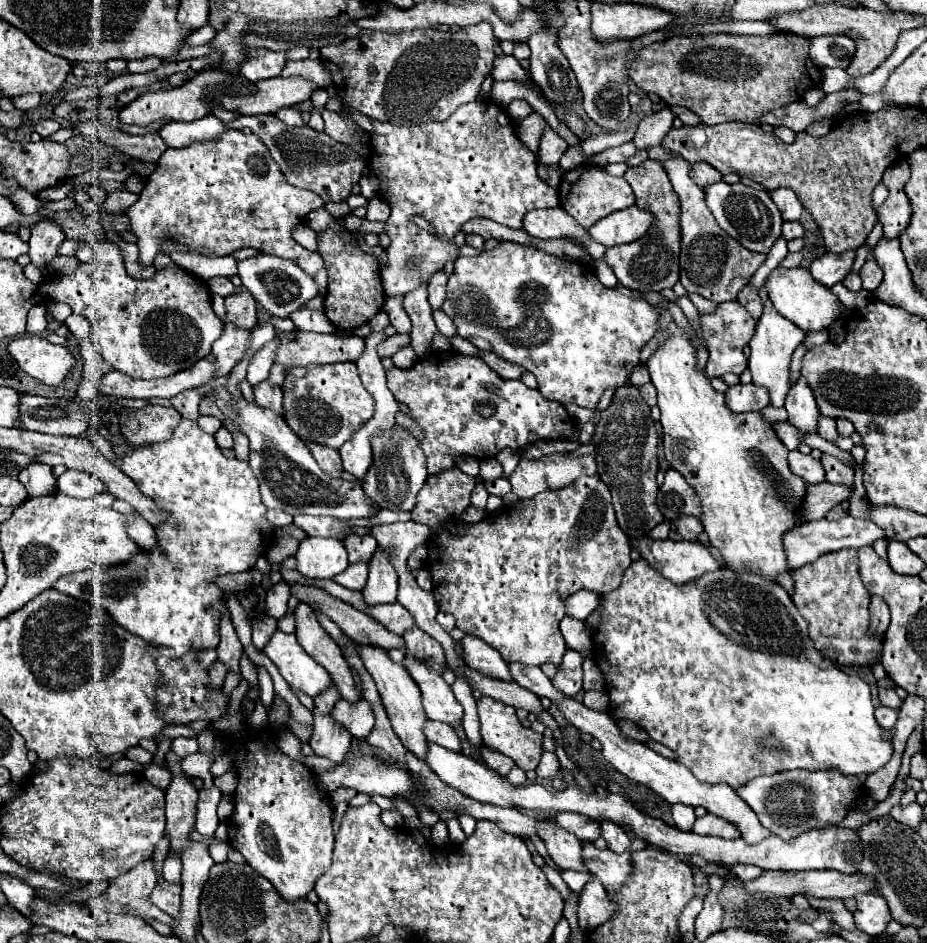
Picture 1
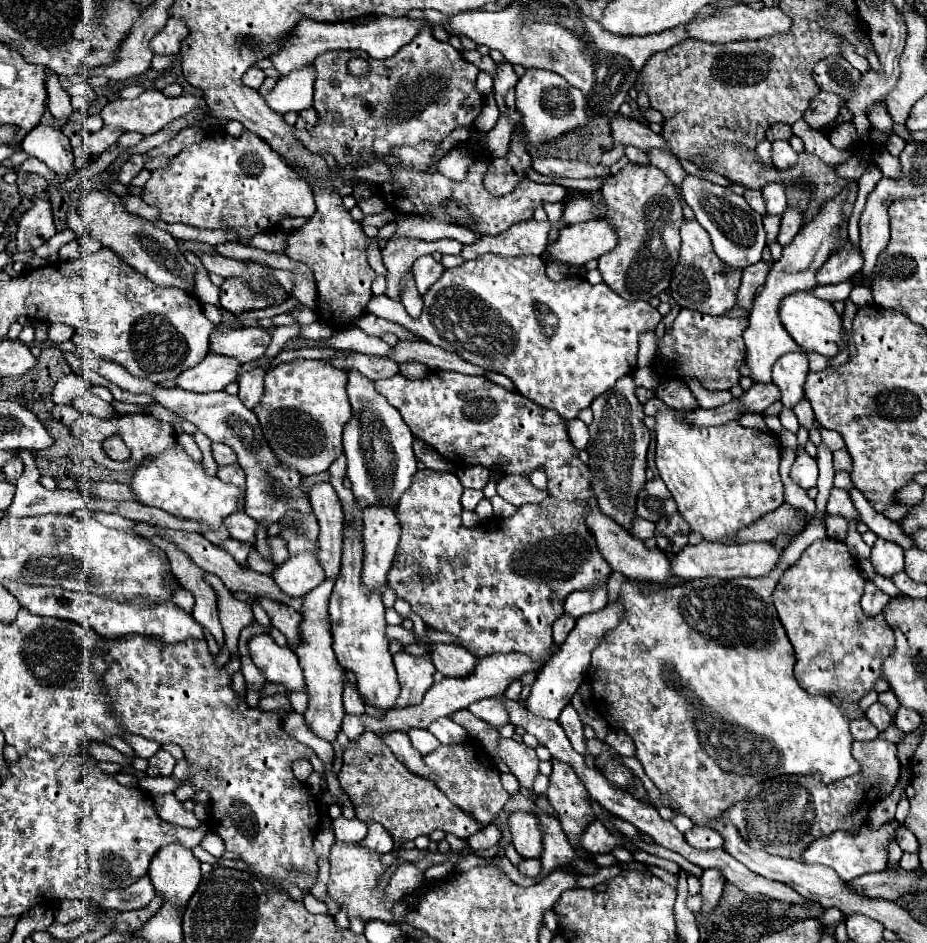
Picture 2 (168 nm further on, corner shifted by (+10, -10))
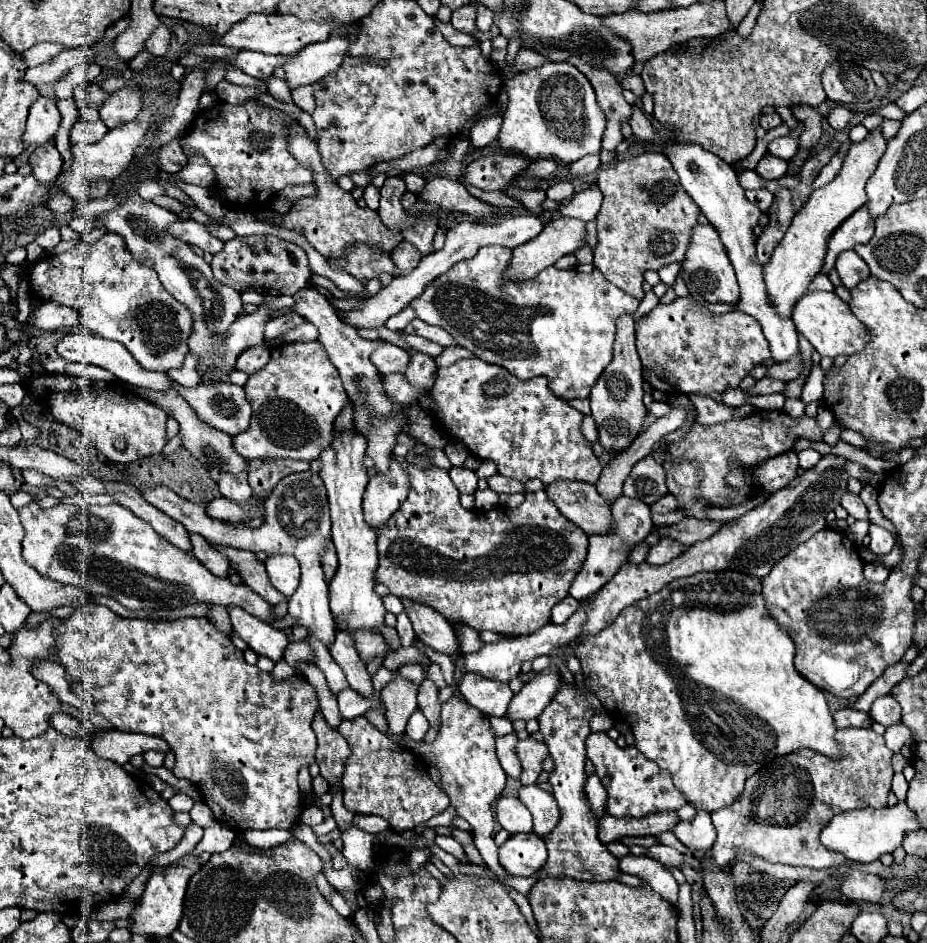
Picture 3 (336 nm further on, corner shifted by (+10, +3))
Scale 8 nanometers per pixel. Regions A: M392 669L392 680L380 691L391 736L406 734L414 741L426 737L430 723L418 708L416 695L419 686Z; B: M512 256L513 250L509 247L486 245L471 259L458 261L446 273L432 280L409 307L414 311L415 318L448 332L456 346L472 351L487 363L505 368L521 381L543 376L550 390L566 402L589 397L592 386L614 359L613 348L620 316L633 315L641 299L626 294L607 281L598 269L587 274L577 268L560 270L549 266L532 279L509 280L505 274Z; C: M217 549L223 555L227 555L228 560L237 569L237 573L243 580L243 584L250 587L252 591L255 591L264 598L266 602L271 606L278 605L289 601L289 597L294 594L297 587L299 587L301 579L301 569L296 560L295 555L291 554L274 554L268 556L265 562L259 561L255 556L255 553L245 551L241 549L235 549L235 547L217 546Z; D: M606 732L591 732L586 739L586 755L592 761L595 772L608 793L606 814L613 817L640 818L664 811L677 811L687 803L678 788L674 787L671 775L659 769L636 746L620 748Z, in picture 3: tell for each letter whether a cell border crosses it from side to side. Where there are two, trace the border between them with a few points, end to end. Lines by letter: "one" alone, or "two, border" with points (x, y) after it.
A: two, border (418, 710), (407, 719), (404, 727), (405, 733)
B: one
C: two, border (264, 562), (269, 581), (288, 598)
D: one

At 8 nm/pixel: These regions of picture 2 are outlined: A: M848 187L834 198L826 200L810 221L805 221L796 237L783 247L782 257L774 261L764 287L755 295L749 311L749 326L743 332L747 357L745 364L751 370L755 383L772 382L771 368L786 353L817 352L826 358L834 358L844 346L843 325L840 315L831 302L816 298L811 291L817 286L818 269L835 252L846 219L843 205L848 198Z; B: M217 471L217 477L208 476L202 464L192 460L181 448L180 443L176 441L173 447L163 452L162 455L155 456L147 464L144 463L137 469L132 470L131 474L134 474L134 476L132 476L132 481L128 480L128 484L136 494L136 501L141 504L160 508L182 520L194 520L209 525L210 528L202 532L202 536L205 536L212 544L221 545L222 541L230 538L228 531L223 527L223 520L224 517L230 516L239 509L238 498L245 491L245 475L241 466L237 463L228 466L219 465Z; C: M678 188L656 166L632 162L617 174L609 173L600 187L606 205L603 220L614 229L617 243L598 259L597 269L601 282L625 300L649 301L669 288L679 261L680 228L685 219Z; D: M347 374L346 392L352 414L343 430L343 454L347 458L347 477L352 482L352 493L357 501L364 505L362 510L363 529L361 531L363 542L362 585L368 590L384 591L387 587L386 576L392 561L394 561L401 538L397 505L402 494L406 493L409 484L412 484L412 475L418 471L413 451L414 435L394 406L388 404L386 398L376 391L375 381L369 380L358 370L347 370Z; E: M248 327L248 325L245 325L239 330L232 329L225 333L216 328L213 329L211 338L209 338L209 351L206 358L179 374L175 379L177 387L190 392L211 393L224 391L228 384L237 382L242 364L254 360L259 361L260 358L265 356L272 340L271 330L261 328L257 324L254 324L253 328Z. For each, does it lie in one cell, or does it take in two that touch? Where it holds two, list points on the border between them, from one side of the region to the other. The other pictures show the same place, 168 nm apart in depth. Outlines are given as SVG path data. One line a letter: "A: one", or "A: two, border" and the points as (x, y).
A: two, border (810, 292), (803, 290), (790, 293), (779, 304), (778, 308), (781, 323), (802, 349)
B: two, border (216, 477), (225, 483), (232, 483), (242, 493)
C: one
D: two, border (364, 505), (380, 504), (396, 508)
E: two, border (209, 351), (234, 357), (241, 364)

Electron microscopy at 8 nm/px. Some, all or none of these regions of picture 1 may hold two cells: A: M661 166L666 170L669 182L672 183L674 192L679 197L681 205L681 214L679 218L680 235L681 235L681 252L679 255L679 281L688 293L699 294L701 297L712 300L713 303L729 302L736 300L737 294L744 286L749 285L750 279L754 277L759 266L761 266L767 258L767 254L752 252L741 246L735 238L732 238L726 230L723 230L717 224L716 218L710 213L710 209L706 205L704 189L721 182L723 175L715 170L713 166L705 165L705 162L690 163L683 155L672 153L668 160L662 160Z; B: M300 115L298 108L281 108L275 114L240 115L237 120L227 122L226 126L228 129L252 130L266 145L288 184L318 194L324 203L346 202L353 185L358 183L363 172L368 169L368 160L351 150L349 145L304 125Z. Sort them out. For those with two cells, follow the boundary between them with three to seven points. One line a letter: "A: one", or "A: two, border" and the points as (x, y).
A: two, border (693, 163), (690, 177), (703, 189)
B: two, border (273, 115), (290, 125), (305, 125)

